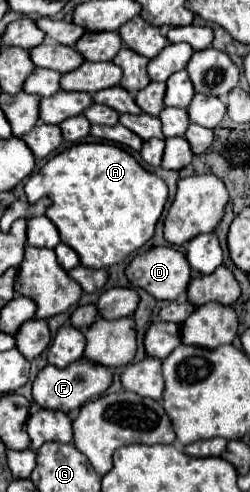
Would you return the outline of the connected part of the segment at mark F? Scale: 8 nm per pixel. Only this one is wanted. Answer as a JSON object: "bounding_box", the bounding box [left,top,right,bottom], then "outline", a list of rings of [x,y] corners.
{"bounding_box":[33,358,113,412],"outline":[[[81,358],[75,360],[73,364],[65,366],[65,368],[55,368],[51,364],[47,364],[35,378],[33,382],[33,400],[41,406],[41,408],[49,408],[49,410],[61,410],[61,412],[71,412],[81,408],[83,404],[87,404],[93,398],[99,398],[101,394],[105,394],[105,390],[111,386],[113,382],[113,372],[101,364],[95,364],[89,358]]]}

